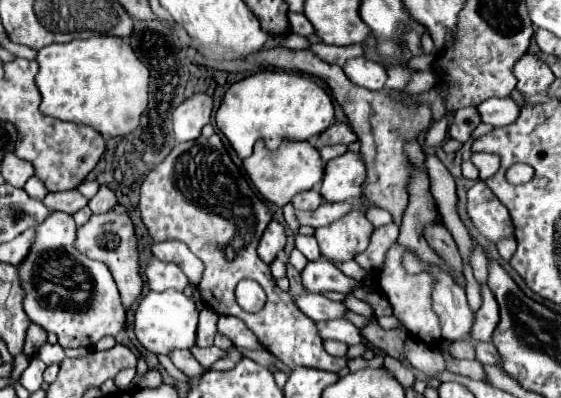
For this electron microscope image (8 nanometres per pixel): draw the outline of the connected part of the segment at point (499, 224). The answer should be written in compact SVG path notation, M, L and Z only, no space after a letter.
M478 180L468 190L468 214L476 224L478 232L492 242L514 236L514 224L510 222L508 210L494 196L494 192L486 186L484 180Z

